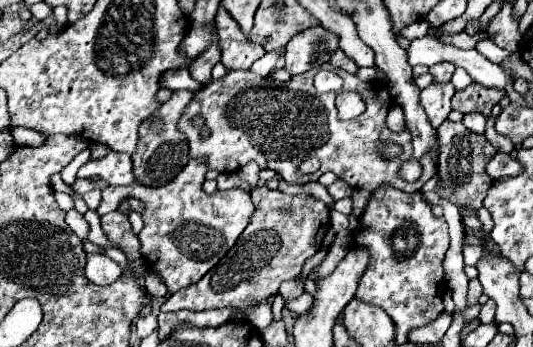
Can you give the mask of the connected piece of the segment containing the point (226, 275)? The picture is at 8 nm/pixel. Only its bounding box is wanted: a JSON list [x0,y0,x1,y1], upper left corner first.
[161,185,331,313]

